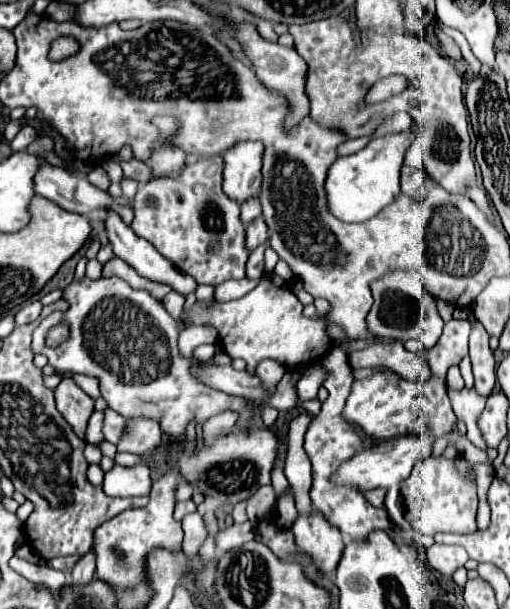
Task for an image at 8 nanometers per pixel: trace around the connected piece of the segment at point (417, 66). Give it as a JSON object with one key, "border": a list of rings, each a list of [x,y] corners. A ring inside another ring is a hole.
{"border":[[[327,17],[321,21],[305,23],[305,25],[291,25],[289,33],[295,39],[295,49],[297,53],[305,59],[309,65],[309,75],[307,75],[307,89],[309,89],[309,99],[311,99],[311,117],[317,121],[321,127],[331,129],[331,131],[341,131],[347,135],[347,139],[357,139],[357,137],[367,137],[373,135],[373,131],[379,127],[383,117],[389,111],[409,111],[413,117],[413,123],[419,127],[407,155],[405,155],[405,165],[411,167],[421,167],[425,169],[435,183],[439,183],[445,191],[449,193],[467,193],[469,183],[475,179],[475,159],[471,151],[471,133],[469,133],[469,119],[467,119],[467,107],[463,105],[461,97],[461,77],[455,71],[455,65],[449,57],[441,57],[437,49],[427,45],[415,35],[403,35],[403,37],[383,37],[375,33],[367,41],[357,41],[353,29],[349,23],[341,17]],[[389,75],[403,75],[409,81],[409,87],[393,97],[393,103],[363,103],[367,91],[381,79]]]}

